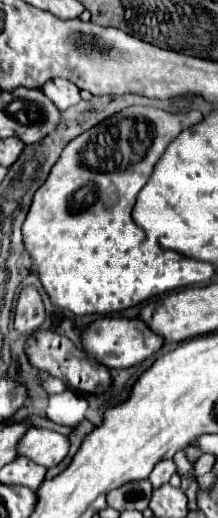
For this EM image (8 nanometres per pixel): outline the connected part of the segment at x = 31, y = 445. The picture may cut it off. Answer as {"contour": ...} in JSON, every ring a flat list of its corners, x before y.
{"contour":[[30,428,20,442,20,456,28,456,46,468,60,464,68,450,70,440,48,428]]}

